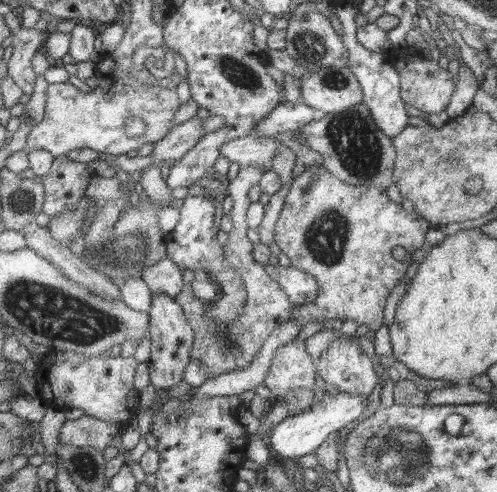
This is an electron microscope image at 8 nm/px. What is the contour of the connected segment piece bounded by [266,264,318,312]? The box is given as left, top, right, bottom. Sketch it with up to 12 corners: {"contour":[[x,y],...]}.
{"contour":[[267,264],[269,275],[286,292],[295,312],[316,300],[313,276],[293,266]]}

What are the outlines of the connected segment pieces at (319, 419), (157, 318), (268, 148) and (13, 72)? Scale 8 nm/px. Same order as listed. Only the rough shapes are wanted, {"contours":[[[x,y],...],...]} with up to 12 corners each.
{"contours":[[[326,393],[272,428],[281,459],[314,454],[364,414],[365,396]],[[152,294],[148,360],[156,390],[185,379],[194,332],[178,301]],[[254,133],[219,146],[239,166],[268,167],[278,150],[274,138]],[[15,29],[9,75],[32,94],[36,82],[33,56],[46,34]]]}

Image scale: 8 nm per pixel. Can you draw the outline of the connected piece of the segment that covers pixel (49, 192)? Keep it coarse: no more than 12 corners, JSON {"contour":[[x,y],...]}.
{"contour":[[55,158],[42,182],[41,211],[74,210],[94,173],[86,163]]}

